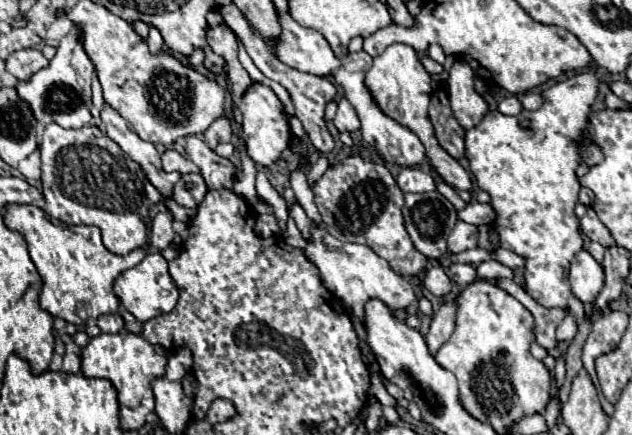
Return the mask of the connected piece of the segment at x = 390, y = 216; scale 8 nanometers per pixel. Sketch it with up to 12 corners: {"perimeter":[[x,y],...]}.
{"perimeter":[[348,157],[312,191],[336,239],[368,245],[398,275],[428,259],[404,229],[384,165]]}

